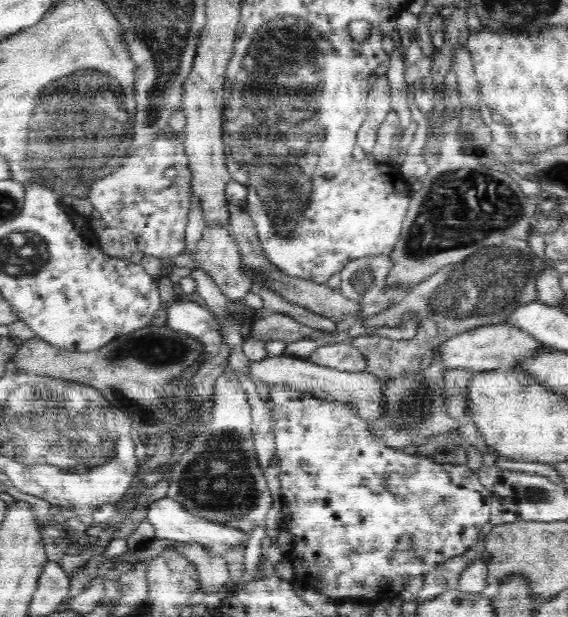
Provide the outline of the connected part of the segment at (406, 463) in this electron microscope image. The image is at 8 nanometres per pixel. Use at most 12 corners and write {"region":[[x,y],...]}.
{"region":[[271,388],[293,582],[375,598],[475,544],[467,463]]}

